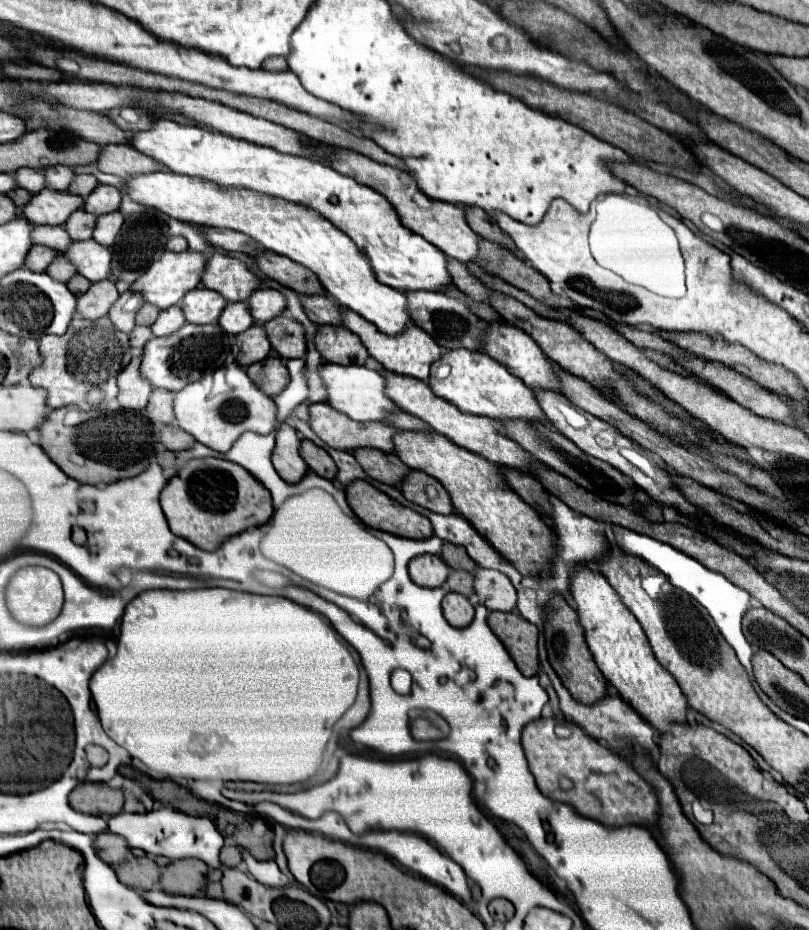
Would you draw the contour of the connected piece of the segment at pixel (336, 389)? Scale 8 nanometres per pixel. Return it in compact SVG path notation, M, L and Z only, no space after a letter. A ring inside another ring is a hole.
M325 364L321 368L321 378L327 388L327 404L335 410L347 414L351 420L357 422L383 422L389 414L399 412L391 398L385 394L385 378L377 370L369 370L365 366L339 366L339 364Z

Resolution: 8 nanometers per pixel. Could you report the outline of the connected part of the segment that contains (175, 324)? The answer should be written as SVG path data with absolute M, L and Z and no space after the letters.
M173 306L173 308L167 308L165 312L159 314L159 318L151 326L151 330L153 330L155 336L169 336L169 334L177 332L185 322L187 320L185 320L185 316L181 312L181 306Z

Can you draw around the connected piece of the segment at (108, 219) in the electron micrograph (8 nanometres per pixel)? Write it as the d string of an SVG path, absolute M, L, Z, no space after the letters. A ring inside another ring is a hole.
M111 212L111 214L103 214L97 218L97 226L95 226L95 232L93 232L93 238L99 242L99 244L105 244L105 246L111 246L119 234L123 226L123 216L121 212Z

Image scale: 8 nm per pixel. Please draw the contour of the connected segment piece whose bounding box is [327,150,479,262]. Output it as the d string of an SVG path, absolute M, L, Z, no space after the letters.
M333 150L333 160L329 160L327 164L331 164L337 172L341 172L345 176L353 176L353 180L357 180L359 184L377 188L377 192L381 192L385 198L389 198L389 202L397 208L401 222L407 228L413 228L413 232L421 232L421 236L425 236L425 240L429 240L433 246L441 248L441 252L445 252L447 256L455 258L459 262L471 262L477 258L479 234L475 234L471 230L471 226L467 224L465 208L429 200L429 196L425 196L417 188L417 184L413 184L413 176L409 176L409 172L379 164L379 162L375 162L363 154L357 154L353 150Z

